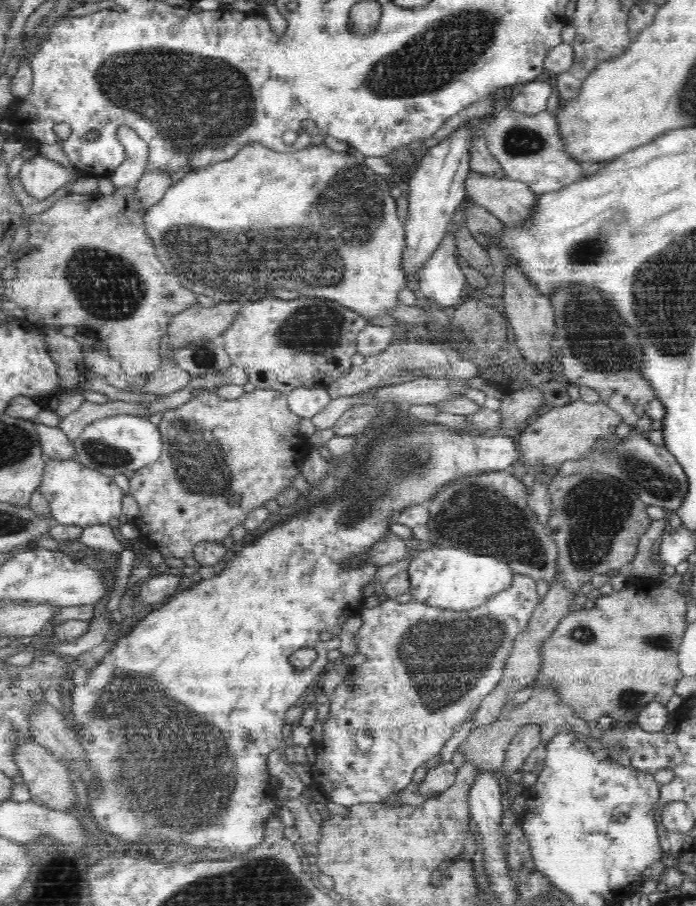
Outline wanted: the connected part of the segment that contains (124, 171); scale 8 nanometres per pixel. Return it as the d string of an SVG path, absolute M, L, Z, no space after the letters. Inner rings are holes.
M122 126L118 132L118 139L125 148L125 159L110 176L115 188L134 185L145 173L149 155L148 143L136 131Z

